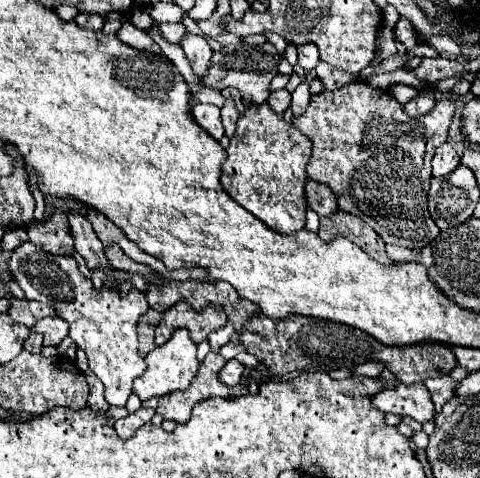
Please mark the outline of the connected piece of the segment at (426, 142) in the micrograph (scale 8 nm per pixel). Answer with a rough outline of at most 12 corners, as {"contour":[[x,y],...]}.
{"contour":[[366,83],[292,125],[308,177],[384,243],[440,233],[426,205],[454,103],[408,117]]}

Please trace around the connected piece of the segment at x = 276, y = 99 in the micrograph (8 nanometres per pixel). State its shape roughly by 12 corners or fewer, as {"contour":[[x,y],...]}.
{"contour":[[288,89],[274,91],[268,105],[276,113],[284,113],[290,107]]}

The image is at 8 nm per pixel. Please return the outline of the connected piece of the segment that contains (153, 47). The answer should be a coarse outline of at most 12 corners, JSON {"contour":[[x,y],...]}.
{"contour":[[124,23],[116,33],[134,49],[160,53],[150,33]]}

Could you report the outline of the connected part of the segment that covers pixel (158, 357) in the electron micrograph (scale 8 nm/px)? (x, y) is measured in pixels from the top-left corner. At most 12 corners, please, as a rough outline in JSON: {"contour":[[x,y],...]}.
{"contour":[[178,329],[146,355],[134,379],[144,401],[182,391],[196,375],[196,343]]}

